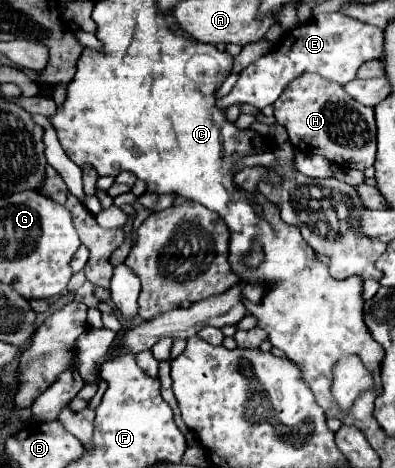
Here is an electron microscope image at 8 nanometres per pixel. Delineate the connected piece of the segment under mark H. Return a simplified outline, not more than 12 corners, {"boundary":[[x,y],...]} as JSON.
{"boundary":[[303,74],[275,102],[291,144],[373,166],[375,110]]}

